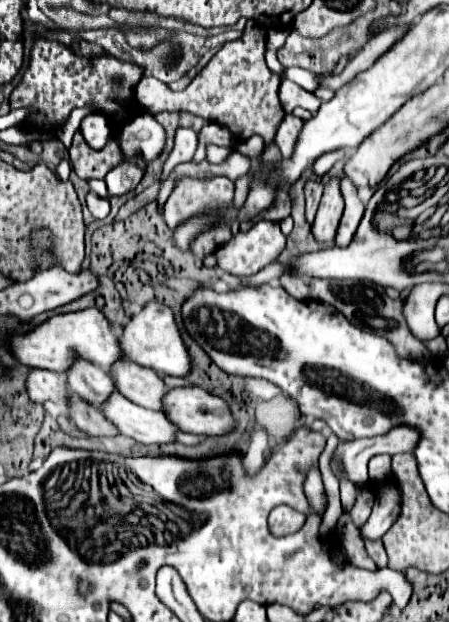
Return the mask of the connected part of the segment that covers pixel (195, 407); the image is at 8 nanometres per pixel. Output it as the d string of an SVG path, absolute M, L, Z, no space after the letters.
M173 387L163 397L165 417L185 433L221 435L233 427L227 403L201 387Z

